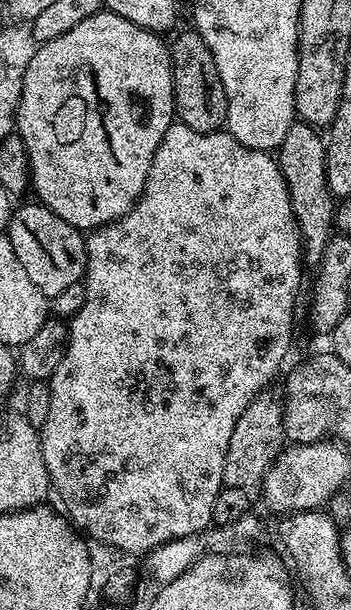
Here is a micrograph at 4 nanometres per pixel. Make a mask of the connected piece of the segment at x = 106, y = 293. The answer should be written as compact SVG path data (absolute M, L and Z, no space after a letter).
M178 120L172 122L169 132L165 132L161 144L157 144L155 155L153 156L153 164L149 168L147 186L143 189L143 195L135 202L133 209L124 218L119 219L119 221L98 226L96 230L90 231L86 235L86 240L87 273L85 275L85 285L87 287L87 295L85 296L85 304L81 304L81 312L77 312L77 316L73 316L69 320L67 327L67 351L61 360L61 364L57 364L57 372L53 372L53 376L49 380L51 387L49 420L45 420L45 424L39 430L41 452L45 456L45 466L51 477L54 493L56 495L59 493L59 498L63 501L64 507L62 506L62 509L65 511L66 517L88 539L94 540L96 538L97 541L104 542L105 545L112 546L115 550L124 550L127 554L146 556L150 550L157 549L161 544L165 544L169 540L181 540L181 536L201 534L212 525L213 504L216 503L219 490L224 487L225 448L229 448L229 436L233 436L233 427L237 425L237 420L241 420L241 412L245 412L245 408L249 408L252 400L270 387L267 385L274 380L275 373L282 368L283 361L286 360L287 353L291 350L291 333L295 330L295 301L299 298L299 285L303 282L303 270L305 271L303 240L299 237L299 229L295 223L293 208L289 204L289 192L287 191L285 180L279 171L278 161L268 151L254 150L248 146L242 146L237 139L226 132L216 132L213 134L197 132Z

